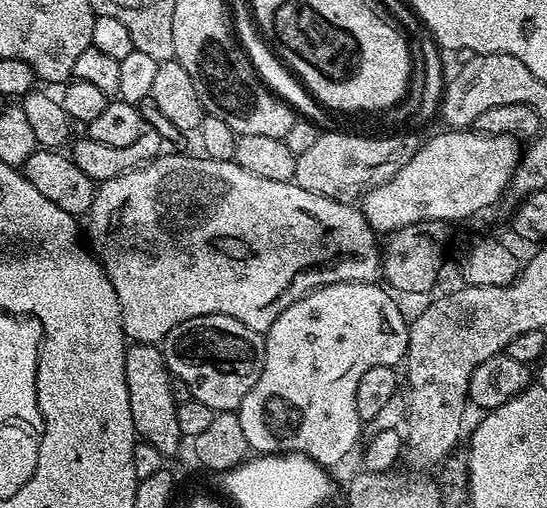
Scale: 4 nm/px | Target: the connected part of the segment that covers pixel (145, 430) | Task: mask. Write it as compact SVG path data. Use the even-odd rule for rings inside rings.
M128 344L125 355L125 387L129 387L129 407L135 424L135 432L142 440L157 447L157 451L167 459L171 459L181 444L175 410L177 403L173 399L173 390L169 387L171 379L171 370L163 361L158 344Z

